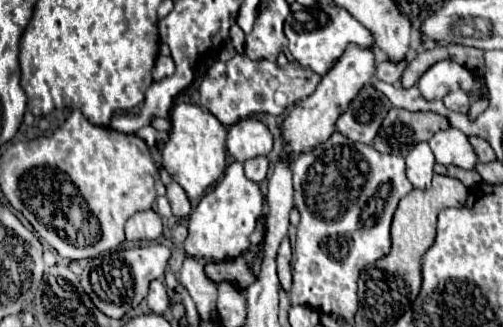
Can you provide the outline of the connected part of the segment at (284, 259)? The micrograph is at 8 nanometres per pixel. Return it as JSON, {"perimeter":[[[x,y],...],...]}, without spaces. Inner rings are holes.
{"perimeter":[[[284,237],[278,249],[277,273],[280,285],[288,291],[292,285],[292,272],[290,267],[290,255],[292,255],[292,245],[290,245],[290,237]]]}

